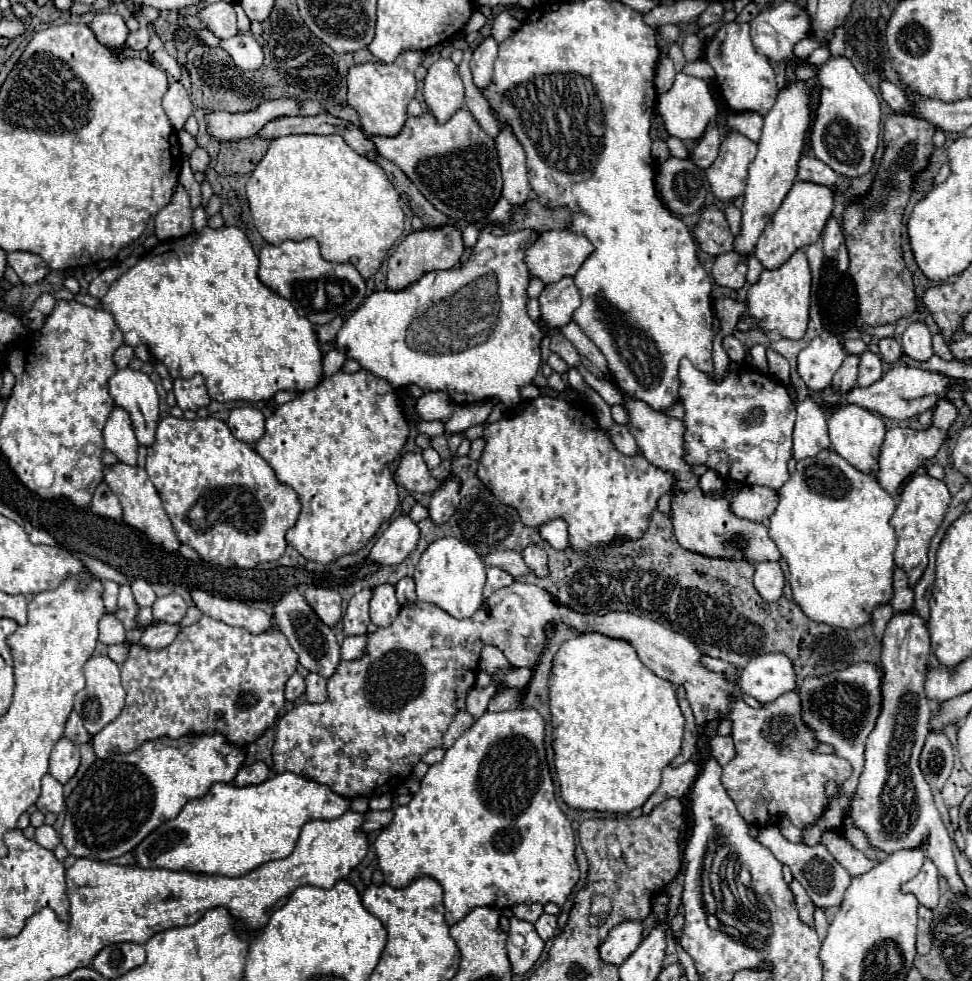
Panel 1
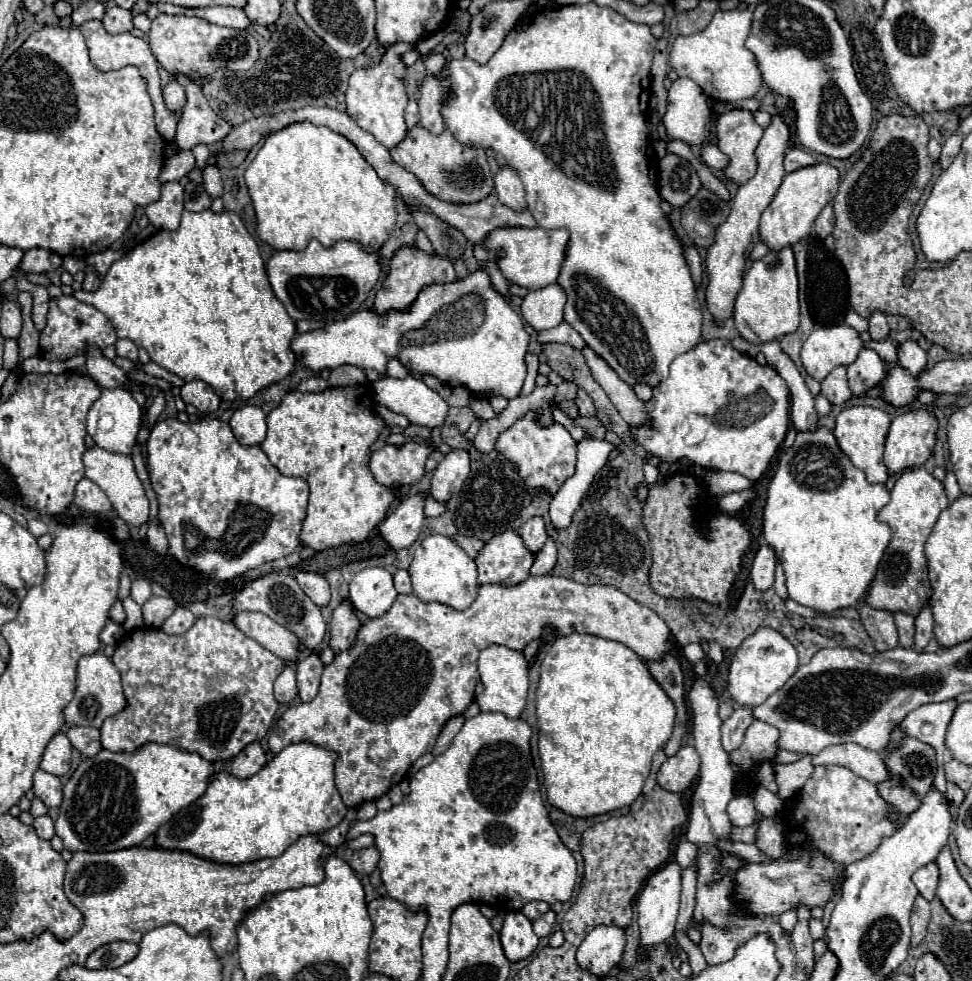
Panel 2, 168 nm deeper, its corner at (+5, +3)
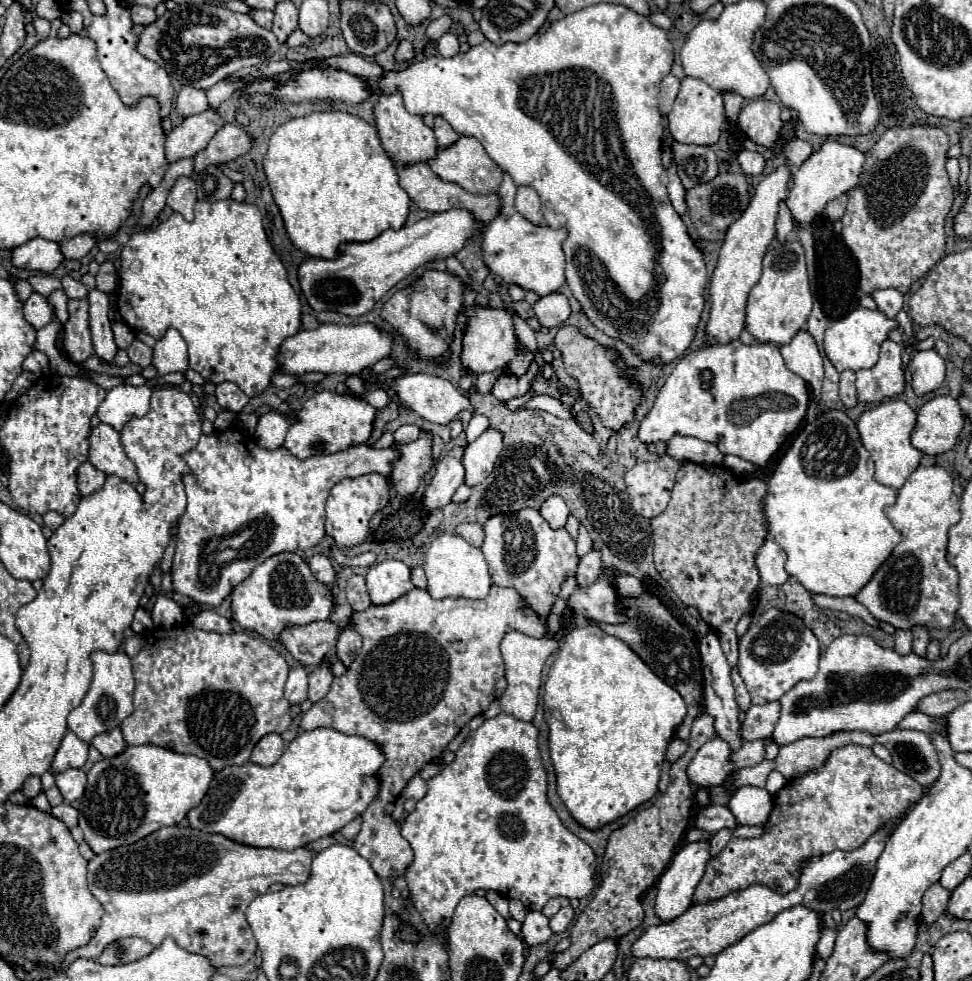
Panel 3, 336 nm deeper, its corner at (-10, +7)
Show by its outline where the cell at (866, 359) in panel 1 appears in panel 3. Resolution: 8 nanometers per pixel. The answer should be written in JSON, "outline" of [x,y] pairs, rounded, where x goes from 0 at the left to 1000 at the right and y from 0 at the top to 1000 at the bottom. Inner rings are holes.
{"outline":[[[916,346],[905,356],[905,366],[897,376],[881,378],[881,399],[885,411],[907,411],[930,401],[928,354]]]}

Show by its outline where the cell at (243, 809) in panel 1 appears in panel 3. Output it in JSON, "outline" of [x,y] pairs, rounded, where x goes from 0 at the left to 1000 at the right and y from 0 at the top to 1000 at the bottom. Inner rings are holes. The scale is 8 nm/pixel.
{"outline":[[[327,741],[321,745],[311,745],[290,768],[290,772],[278,780],[270,782],[263,778],[251,778],[247,782],[233,782],[220,788],[210,817],[193,829],[195,843],[212,849],[228,849],[245,859],[259,863],[282,863],[282,865],[307,865],[315,859],[350,847],[356,839],[366,835],[377,827],[377,823],[387,814],[391,796],[387,788],[397,776],[389,757],[370,751],[354,749],[346,743]]]}

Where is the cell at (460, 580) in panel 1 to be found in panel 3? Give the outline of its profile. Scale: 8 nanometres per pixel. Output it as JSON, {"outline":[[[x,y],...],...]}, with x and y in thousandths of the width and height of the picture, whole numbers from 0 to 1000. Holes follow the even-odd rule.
{"outline":[[[453,545],[444,551],[436,568],[436,582],[440,588],[440,604],[447,611],[457,609],[479,609],[498,611],[506,598],[502,576],[492,558],[486,558],[471,545]]]}

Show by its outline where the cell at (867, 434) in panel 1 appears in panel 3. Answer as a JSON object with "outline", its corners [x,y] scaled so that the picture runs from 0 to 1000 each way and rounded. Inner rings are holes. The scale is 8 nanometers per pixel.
{"outline":[[[918,407],[918,409],[909,409],[905,413],[901,413],[899,417],[893,417],[887,421],[885,429],[883,429],[883,439],[887,445],[889,456],[895,460],[901,480],[899,480],[899,488],[907,494],[914,494],[918,498],[926,498],[930,494],[930,490],[934,488],[934,484],[947,474],[949,468],[949,460],[944,460],[938,452],[936,452],[936,441],[942,433],[942,419],[938,419],[934,415],[932,409],[928,407]]]}

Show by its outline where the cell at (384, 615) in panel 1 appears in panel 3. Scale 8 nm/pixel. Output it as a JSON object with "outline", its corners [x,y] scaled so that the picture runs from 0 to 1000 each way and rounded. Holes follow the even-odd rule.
{"outline":[[[405,570],[383,576],[377,586],[377,598],[385,617],[403,615],[426,600],[422,594],[422,578]]]}

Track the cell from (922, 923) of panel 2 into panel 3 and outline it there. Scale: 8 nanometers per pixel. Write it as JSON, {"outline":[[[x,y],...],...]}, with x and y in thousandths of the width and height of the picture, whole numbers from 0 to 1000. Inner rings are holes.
{"outline":[[[961,900],[959,904],[953,906],[951,916],[949,916],[949,935],[953,943],[959,943],[975,925],[977,908],[971,906],[967,900]]]}

